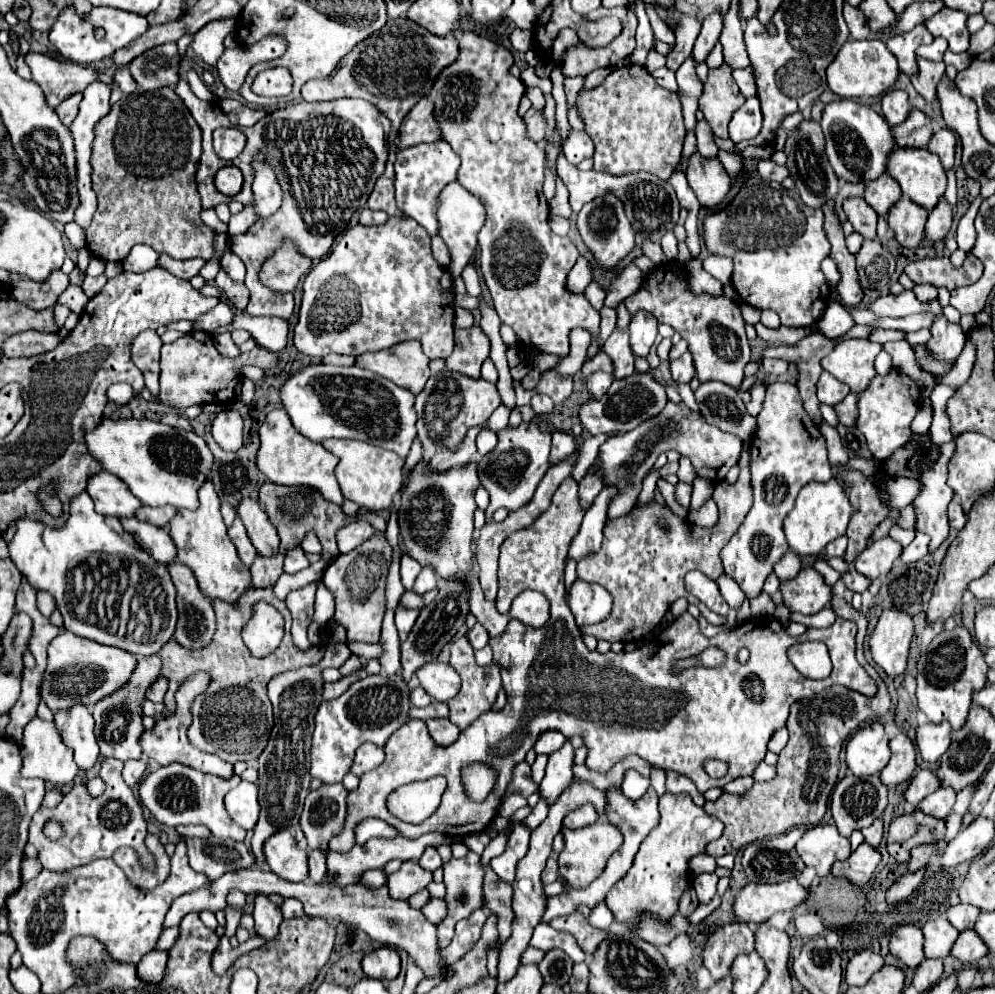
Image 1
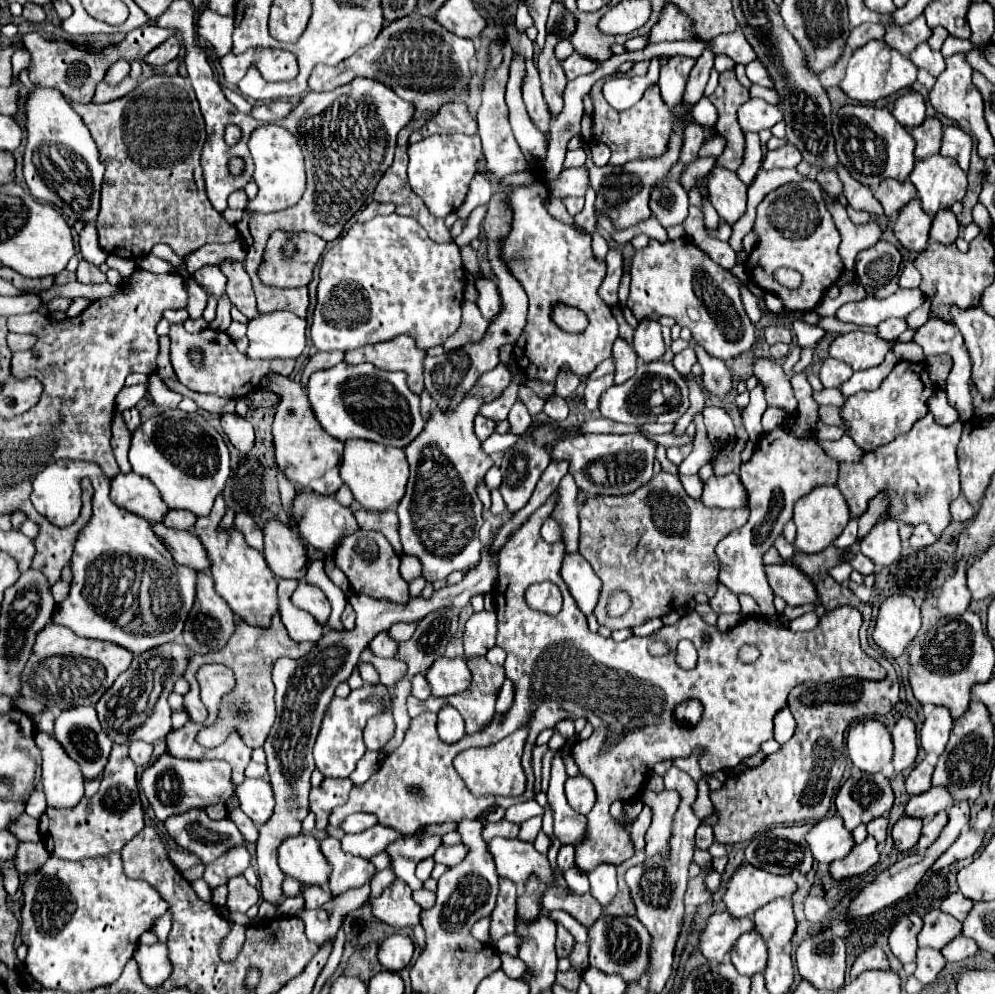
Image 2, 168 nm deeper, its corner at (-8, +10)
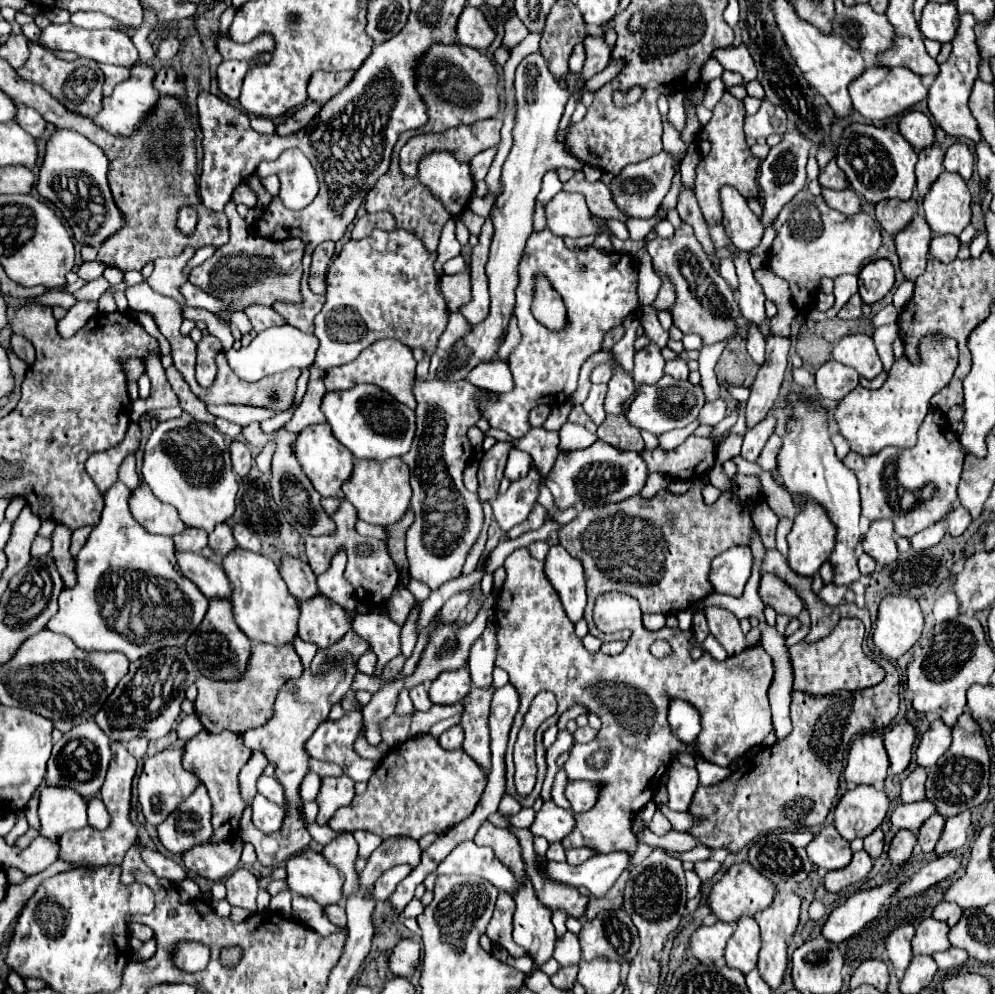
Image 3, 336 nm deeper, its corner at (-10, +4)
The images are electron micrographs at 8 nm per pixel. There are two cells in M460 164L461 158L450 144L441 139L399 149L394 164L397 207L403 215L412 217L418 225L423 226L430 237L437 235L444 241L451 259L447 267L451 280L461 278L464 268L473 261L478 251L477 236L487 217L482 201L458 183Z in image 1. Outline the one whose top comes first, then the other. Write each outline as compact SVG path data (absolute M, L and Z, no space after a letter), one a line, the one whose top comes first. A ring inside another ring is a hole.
M441 139L399 149L396 154L394 186L397 207L403 215L412 217L418 225L423 226L430 237L437 235L439 227L435 215L437 197L446 185L457 181L457 170L460 164L461 158L452 150L450 144Z
M454 181L446 185L438 195L435 215L439 224L437 236L444 241L450 254L451 262L447 270L451 280L457 280L461 278L462 271L471 264L475 252L478 251L477 236L487 217L485 207L476 195L467 191L458 181Z

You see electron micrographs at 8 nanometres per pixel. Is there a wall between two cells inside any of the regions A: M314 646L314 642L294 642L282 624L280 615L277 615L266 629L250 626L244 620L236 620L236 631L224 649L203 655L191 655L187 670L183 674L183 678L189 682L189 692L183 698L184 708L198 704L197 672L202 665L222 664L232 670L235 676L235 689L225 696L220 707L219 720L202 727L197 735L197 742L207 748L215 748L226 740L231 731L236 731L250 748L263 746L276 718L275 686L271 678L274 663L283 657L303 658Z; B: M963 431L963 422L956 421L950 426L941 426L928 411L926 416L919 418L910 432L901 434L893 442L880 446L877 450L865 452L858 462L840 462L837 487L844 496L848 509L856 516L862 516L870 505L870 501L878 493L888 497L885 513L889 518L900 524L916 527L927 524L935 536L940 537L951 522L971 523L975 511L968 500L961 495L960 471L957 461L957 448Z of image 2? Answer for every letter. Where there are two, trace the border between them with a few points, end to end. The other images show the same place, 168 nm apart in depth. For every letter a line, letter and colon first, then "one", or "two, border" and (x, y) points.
A: one
B: two, border (961, 495), (958, 495), (949, 504), (951, 521)

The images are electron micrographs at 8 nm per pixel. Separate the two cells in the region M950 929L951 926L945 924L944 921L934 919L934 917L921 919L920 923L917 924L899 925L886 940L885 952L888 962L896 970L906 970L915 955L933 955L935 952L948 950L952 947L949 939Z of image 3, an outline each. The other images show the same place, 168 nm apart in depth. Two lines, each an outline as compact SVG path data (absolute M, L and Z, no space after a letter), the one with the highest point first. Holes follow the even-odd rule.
M934 917L921 919L916 924L916 932L912 937L914 955L933 955L935 952L948 950L952 947L949 939L951 926Z
M916 924L899 925L886 940L885 952L888 962L896 970L906 970L910 965L912 957L915 955L912 951L912 937L916 932Z

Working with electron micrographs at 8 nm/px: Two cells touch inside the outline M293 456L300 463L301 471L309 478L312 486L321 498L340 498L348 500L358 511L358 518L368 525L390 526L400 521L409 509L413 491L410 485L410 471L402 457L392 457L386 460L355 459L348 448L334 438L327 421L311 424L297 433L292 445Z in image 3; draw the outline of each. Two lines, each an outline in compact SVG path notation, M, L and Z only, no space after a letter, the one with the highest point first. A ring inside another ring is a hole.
M327 421L311 424L297 433L292 445L293 456L300 463L301 471L309 478L312 486L321 498L343 499L342 483L349 478L353 470L353 455L348 448L334 438Z
M392 457L386 460L353 459L353 470L350 476L342 483L343 499L348 500L358 511L358 518L368 525L390 526L400 521L409 509L409 502L413 491L410 485L410 471L402 457Z

